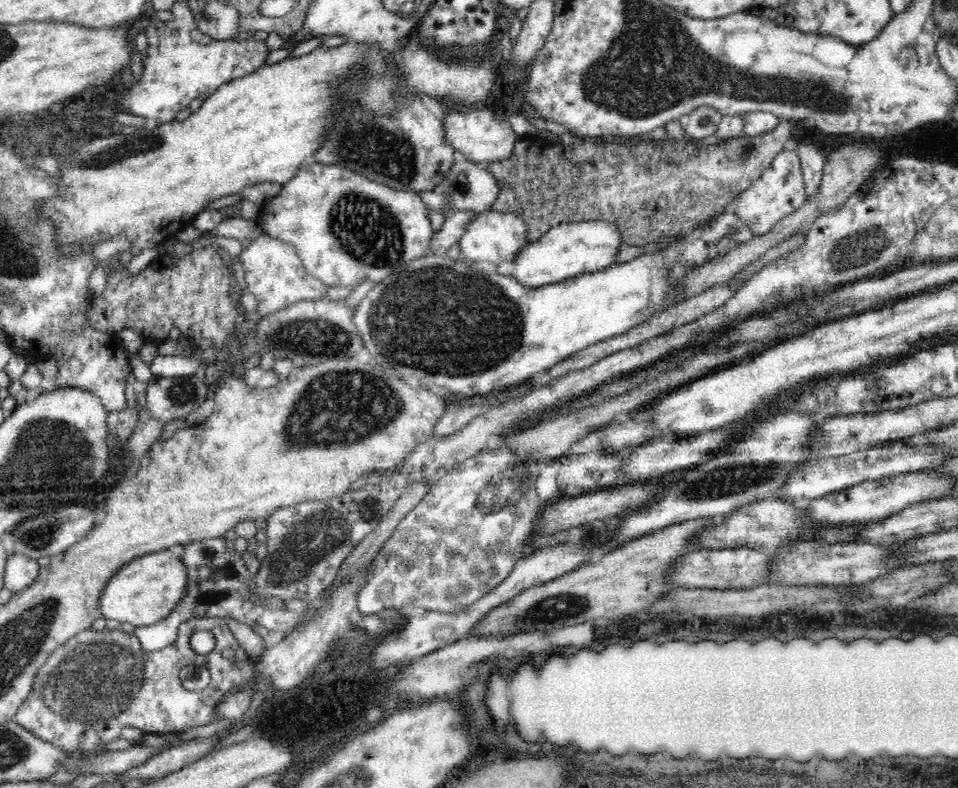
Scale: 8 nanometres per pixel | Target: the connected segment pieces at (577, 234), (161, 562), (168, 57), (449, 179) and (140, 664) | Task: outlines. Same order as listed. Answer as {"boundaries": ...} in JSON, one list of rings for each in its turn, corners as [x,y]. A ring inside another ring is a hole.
{"boundaries":[[[[586,221],[586,222],[578,222],[572,224],[558,224],[558,226],[554,226],[554,228],[550,228],[550,230],[546,231],[537,241],[528,241],[513,258],[513,271],[511,276],[515,278],[522,286],[530,286],[530,287],[541,287],[545,284],[554,284],[560,282],[561,280],[566,280],[572,278],[573,276],[578,276],[579,274],[591,273],[594,271],[601,271],[603,268],[608,268],[610,265],[614,263],[620,263],[615,260],[616,253],[618,252],[620,244],[623,243],[621,232],[618,227],[612,223],[608,223],[606,221]]],[[[169,550],[152,552],[130,560],[126,566],[114,572],[100,595],[100,611],[105,619],[146,627],[172,616],[176,603],[186,593],[189,593],[188,575],[182,558]]],[[[176,1],[171,12],[175,16],[174,20],[164,22],[154,18],[145,28],[148,47],[142,76],[140,76],[140,80],[132,82],[130,88],[119,85],[113,89],[116,94],[114,103],[116,103],[118,112],[154,119],[160,123],[172,121],[175,120],[178,112],[189,108],[194,99],[202,98],[206,100],[210,94],[214,94],[224,84],[248,76],[248,74],[252,74],[252,72],[266,65],[267,58],[272,50],[266,47],[265,41],[258,41],[252,37],[246,41],[213,39],[211,36],[200,32],[198,27],[195,26],[195,16],[189,9],[187,1],[182,3]]],[[[454,154],[452,166],[443,174],[435,191],[449,200],[452,214],[459,211],[478,214],[491,210],[499,195],[499,186],[486,165],[470,159],[456,162]]],[[[199,617],[186,620],[180,624],[176,642],[169,644],[156,652],[146,652],[141,647],[141,642],[136,633],[128,633],[121,629],[108,629],[100,631],[86,629],[72,635],[64,644],[56,647],[44,661],[44,664],[34,675],[32,692],[24,699],[18,711],[16,722],[34,736],[44,742],[53,744],[65,752],[73,753],[79,746],[79,736],[88,729],[96,729],[100,733],[103,744],[110,744],[120,738],[121,730],[126,726],[140,728],[144,733],[180,733],[194,726],[206,726],[216,717],[215,706],[230,690],[246,686],[248,681],[255,677],[255,661],[248,657],[244,648],[238,644],[221,617]],[[197,630],[208,630],[216,637],[214,650],[210,654],[202,655],[204,667],[211,674],[210,684],[200,692],[185,690],[180,681],[180,670],[190,666],[196,653],[192,650],[189,640],[190,635]],[[232,646],[235,650],[235,659],[232,661],[224,658],[224,648]]]]}

